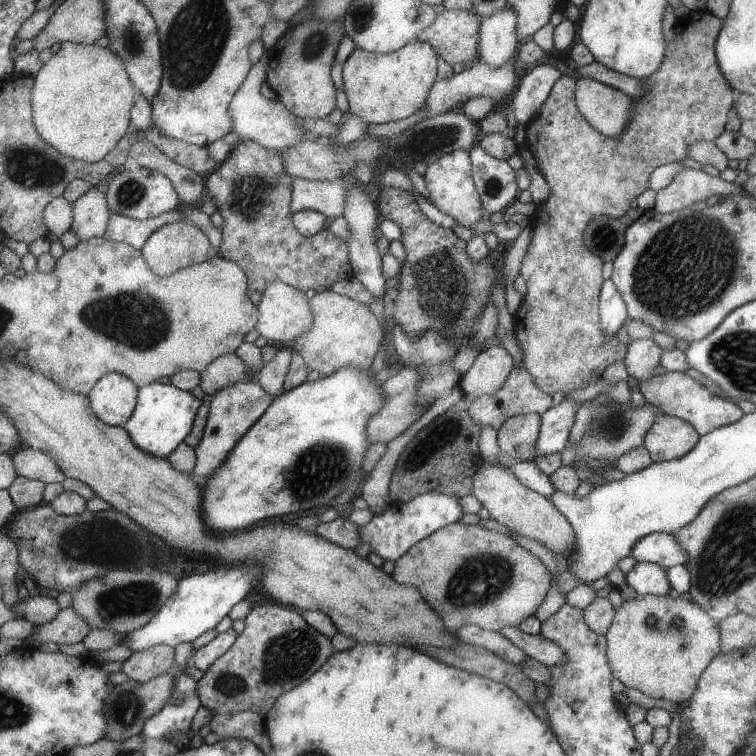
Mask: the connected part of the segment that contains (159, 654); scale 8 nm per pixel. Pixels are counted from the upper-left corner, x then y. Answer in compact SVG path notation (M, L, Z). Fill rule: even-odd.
M156 645L140 652L133 652L123 662L122 672L136 682L148 682L163 675L174 663L174 648L170 645Z

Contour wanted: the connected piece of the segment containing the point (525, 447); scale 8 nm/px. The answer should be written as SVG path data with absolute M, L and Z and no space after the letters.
M516 413L503 422L497 430L503 458L507 461L533 461L541 426L542 416L538 413Z

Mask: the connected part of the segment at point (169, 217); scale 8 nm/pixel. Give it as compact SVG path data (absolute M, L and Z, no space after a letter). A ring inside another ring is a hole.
M175 209L146 220L136 220L121 214L111 213L103 237L109 241L126 243L132 248L141 249L164 224L178 222L178 220L185 218L184 214L180 214Z

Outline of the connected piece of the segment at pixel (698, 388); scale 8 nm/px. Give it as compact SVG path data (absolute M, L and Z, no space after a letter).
M664 372L664 374L654 375L644 382L639 382L637 385L644 395L646 403L653 404L663 414L680 417L695 425L700 437L710 434L715 428L735 423L745 415L744 410L735 402L710 392L704 383L688 376L687 372Z

